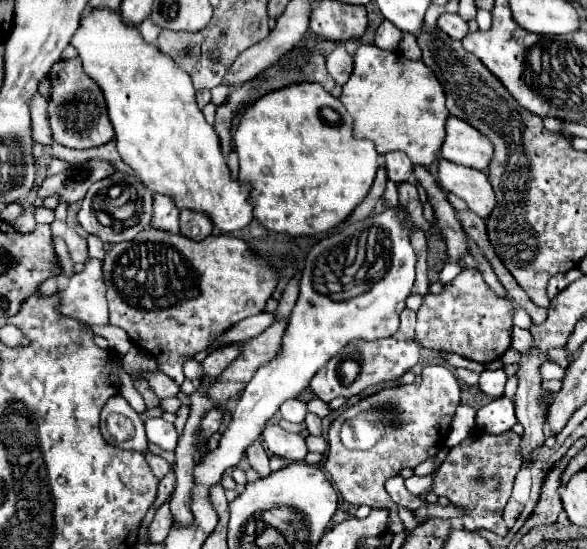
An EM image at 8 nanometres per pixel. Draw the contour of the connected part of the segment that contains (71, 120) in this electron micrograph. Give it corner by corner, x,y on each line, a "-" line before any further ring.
79,58
59,60
49,72
49,80
53,84
53,94
49,100
49,118
55,142
81,150
81,148
103,146
105,142
113,140
103,94
99,86
89,76
85,76

